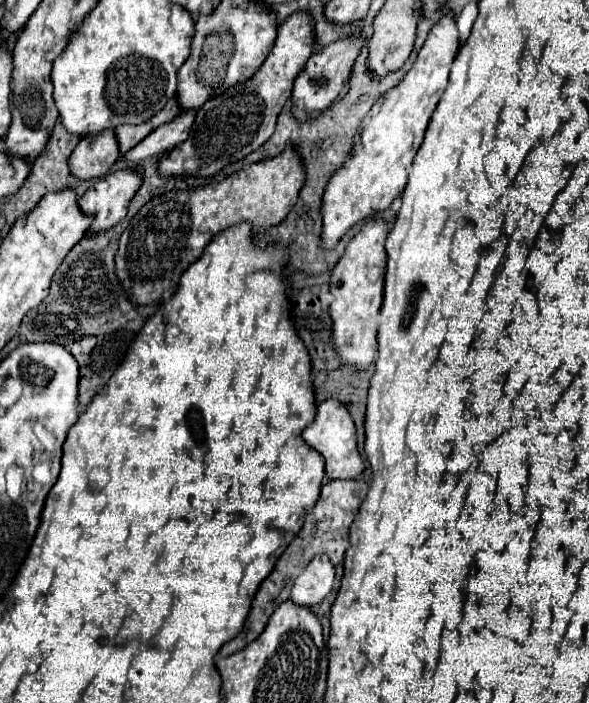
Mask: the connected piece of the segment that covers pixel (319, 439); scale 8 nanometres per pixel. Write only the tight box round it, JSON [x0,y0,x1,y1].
[302,399,364,479]

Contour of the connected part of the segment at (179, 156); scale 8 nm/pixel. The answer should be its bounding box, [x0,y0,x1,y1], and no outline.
[158,11,314,177]

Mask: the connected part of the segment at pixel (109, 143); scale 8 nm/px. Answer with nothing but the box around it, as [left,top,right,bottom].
[68,129,120,181]

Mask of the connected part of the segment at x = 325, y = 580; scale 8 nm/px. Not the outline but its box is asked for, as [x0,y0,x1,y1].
[290,555,334,605]

